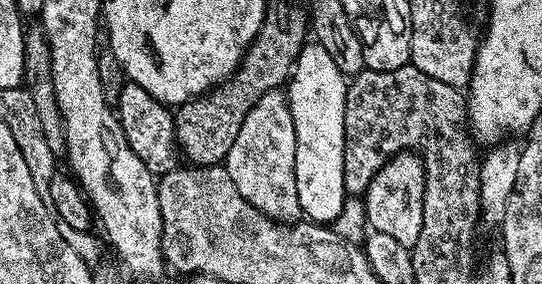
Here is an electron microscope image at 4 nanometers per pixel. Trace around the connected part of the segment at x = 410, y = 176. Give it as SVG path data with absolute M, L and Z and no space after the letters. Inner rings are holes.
M401 151L365 188L367 223L381 234L389 234L406 246L414 246L423 225L423 195L426 192L427 170L424 158L414 151ZM367 192L367 196L366 196Z

